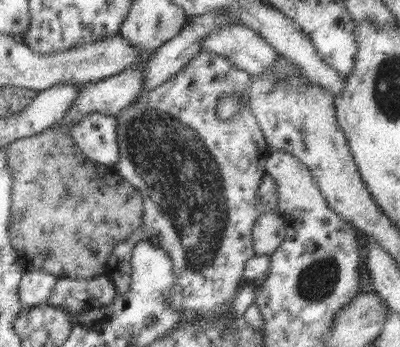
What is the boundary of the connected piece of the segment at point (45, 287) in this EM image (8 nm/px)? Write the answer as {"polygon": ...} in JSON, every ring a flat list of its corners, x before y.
{"polygon":[[27,269,19,285,19,299,24,307,49,304,58,278,41,269]]}

